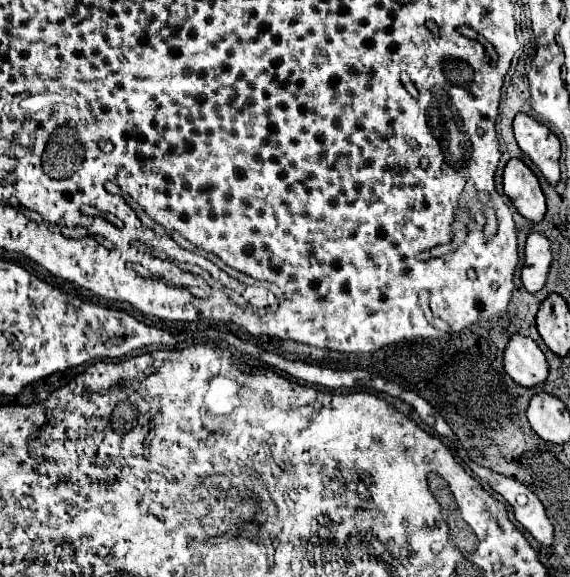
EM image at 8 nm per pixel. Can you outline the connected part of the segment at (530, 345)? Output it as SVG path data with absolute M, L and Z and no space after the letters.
M513 335L503 351L503 367L511 379L523 387L537 387L549 375L549 365L543 351L531 337Z

